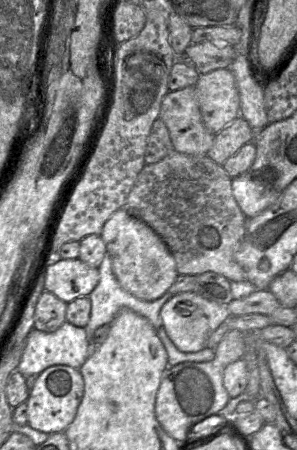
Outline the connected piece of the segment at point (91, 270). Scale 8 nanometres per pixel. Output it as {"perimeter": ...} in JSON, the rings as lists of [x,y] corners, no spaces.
{"perimeter":[[[59,259],[48,263],[45,269],[45,291],[49,291],[65,303],[75,298],[89,296],[99,282],[99,270],[77,259]]]}

